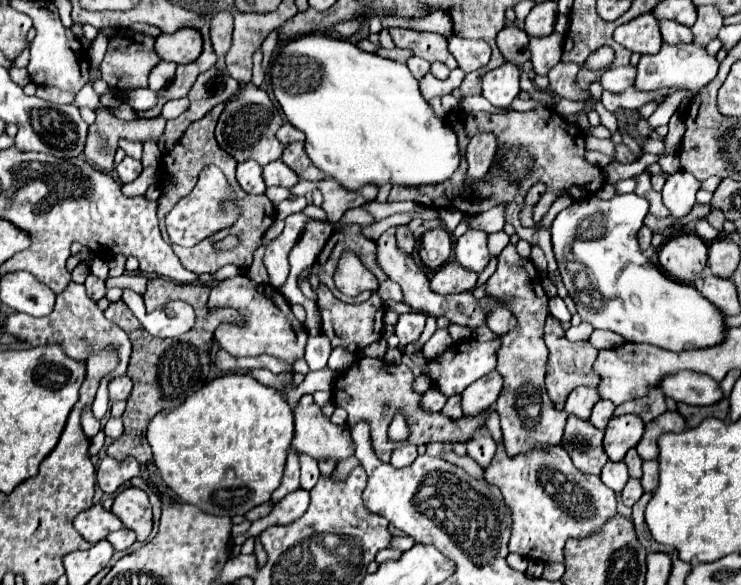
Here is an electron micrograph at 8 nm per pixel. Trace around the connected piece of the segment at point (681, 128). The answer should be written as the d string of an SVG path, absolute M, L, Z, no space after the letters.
M674 114L674 116L670 118L670 122L668 122L668 128L670 128L670 132L668 132L668 136L664 138L664 142L666 142L666 154L672 154L672 152L674 152L674 146L682 140L682 136L684 136L684 132L686 132L684 118L682 118L680 114Z

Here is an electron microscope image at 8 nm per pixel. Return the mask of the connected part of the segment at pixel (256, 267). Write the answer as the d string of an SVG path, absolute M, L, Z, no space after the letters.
M258 248L258 250L254 252L252 264L250 264L248 270L246 270L246 276L248 276L250 280L254 280L256 284L268 284L268 272L266 272L266 268L264 268L264 264L262 264L262 256L264 256L264 248Z

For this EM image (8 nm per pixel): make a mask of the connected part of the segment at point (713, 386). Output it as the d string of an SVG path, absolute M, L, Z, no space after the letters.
M676 372L672 376L666 376L658 388L664 392L664 396L692 406L712 406L724 398L722 388L716 380L710 376L700 376L696 372Z

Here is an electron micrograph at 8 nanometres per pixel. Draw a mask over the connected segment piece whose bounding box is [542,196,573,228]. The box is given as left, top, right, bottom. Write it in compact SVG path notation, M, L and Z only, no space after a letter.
M569 196L558 198L549 209L548 214L544 216L544 220L542 220L542 226L546 226L546 228L548 228L548 226L550 226L550 222L556 218L557 214L570 206L572 202L573 200Z

